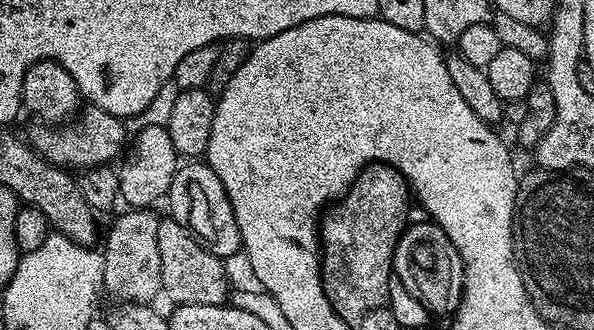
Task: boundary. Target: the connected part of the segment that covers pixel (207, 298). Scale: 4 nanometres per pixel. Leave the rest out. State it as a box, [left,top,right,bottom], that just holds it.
[157,217,228,305]

